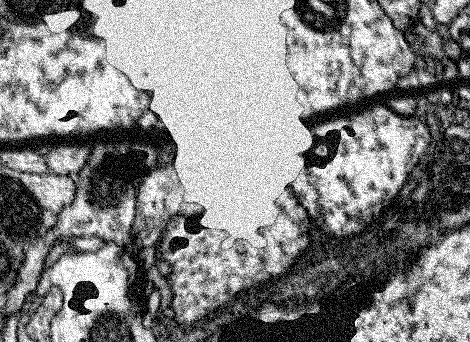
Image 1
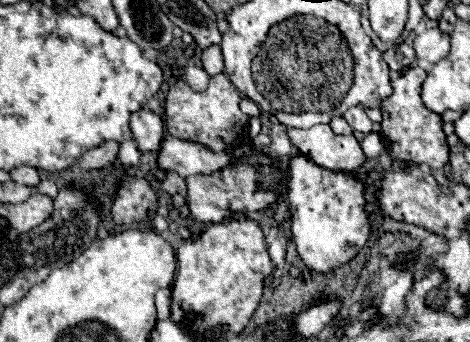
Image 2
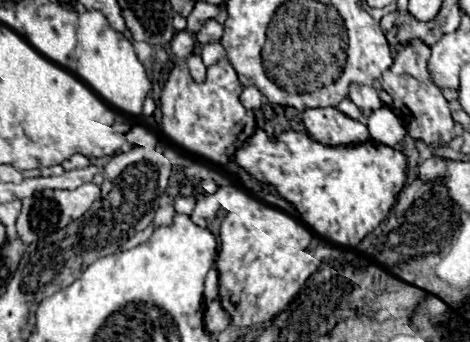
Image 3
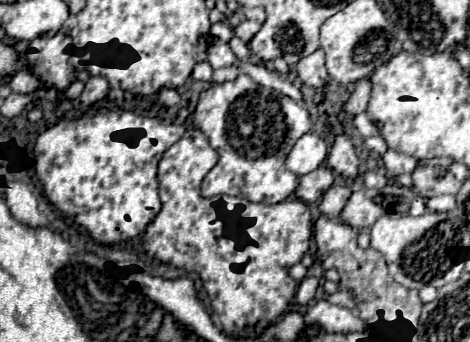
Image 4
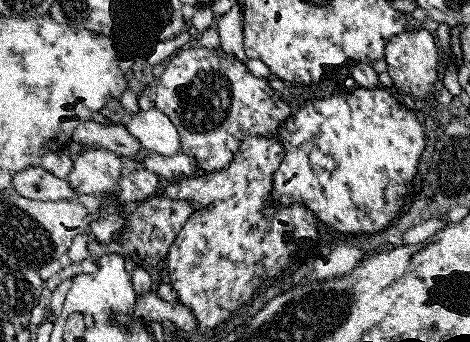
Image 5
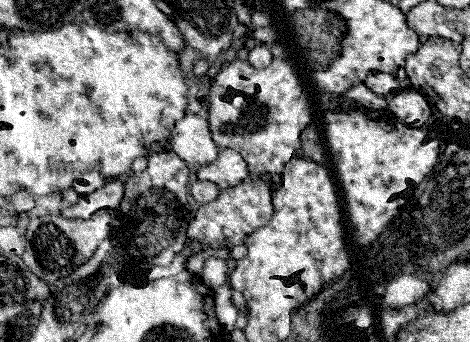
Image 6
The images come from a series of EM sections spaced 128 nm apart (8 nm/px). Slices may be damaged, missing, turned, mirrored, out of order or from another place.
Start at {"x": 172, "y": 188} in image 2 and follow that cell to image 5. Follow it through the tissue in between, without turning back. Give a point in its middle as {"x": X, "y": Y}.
{"x": 137, "y": 185}

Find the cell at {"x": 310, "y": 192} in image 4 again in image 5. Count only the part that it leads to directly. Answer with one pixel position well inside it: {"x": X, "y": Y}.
{"x": 181, "y": 166}

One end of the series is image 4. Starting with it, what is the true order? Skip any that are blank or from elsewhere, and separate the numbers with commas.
4, 5, 1, 6, 3, 2

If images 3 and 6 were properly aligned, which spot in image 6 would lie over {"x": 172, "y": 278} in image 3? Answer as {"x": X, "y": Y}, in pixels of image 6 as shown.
{"x": 197, "y": 301}

